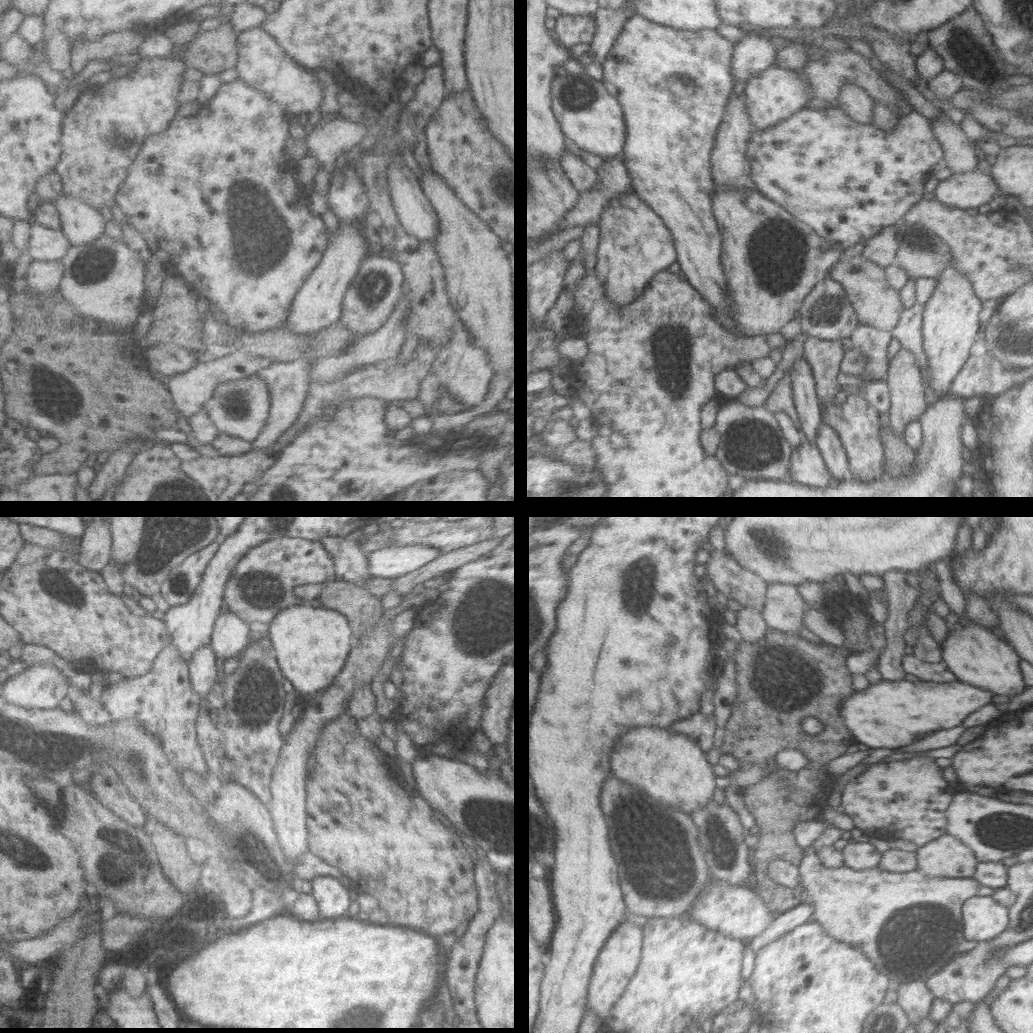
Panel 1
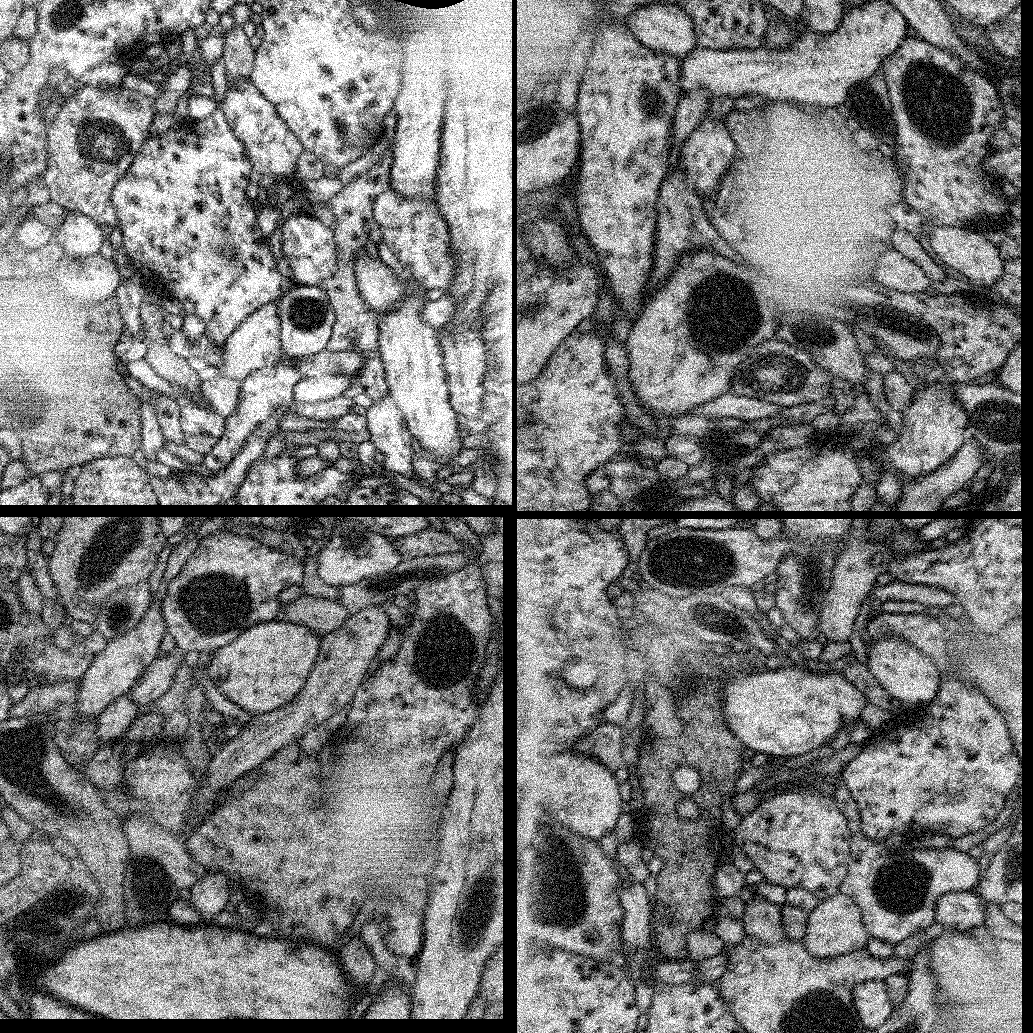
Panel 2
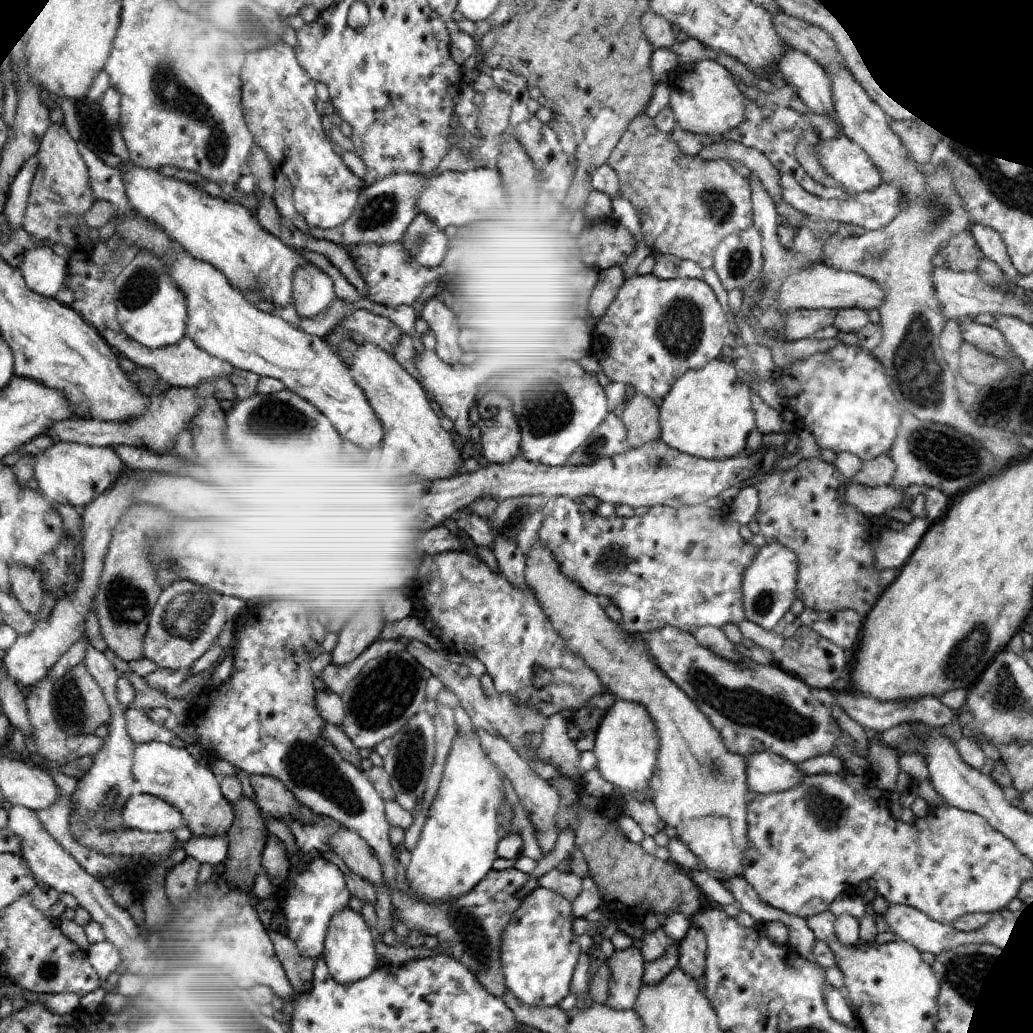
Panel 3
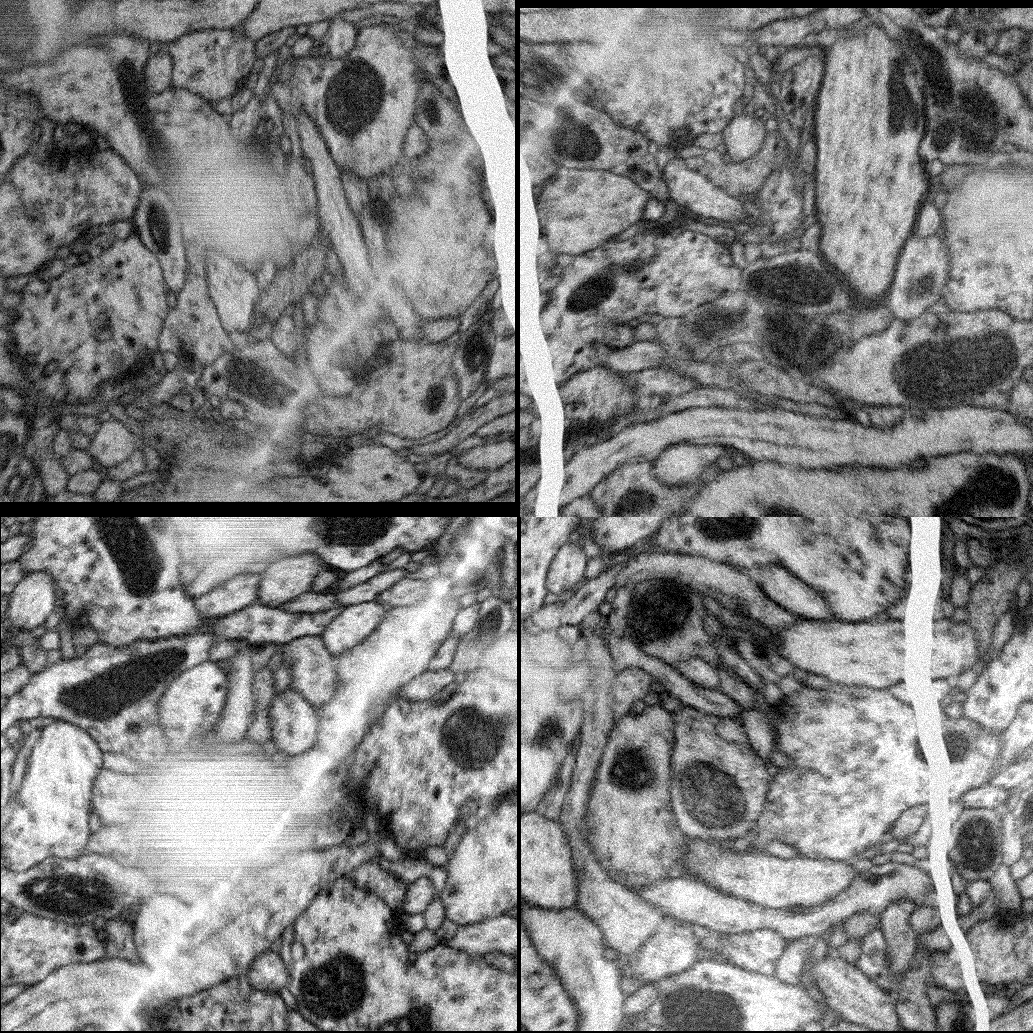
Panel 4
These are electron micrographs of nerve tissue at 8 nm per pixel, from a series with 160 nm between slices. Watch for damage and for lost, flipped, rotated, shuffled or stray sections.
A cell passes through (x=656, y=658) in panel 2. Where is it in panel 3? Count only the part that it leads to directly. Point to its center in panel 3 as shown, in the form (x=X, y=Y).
(x=540, y=797)

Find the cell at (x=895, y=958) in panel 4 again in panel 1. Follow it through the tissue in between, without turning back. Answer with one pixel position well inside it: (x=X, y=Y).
(x=806, y=465)

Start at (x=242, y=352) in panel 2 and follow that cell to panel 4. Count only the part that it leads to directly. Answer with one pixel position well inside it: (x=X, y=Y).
(x=233, y=292)

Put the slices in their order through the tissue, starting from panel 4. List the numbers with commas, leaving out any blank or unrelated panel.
4, 3, 2, 1

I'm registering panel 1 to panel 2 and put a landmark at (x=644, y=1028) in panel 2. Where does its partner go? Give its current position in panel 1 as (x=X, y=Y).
(x=752, y=980)

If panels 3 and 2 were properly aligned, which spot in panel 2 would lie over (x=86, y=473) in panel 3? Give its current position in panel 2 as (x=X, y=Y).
(x=693, y=185)

